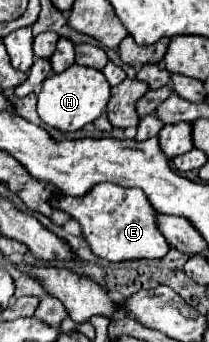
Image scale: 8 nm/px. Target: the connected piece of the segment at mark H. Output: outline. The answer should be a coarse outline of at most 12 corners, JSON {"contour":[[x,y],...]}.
{"contour":[[73,63],[49,75],[37,113],[77,131],[107,107],[111,85],[99,69]]}

